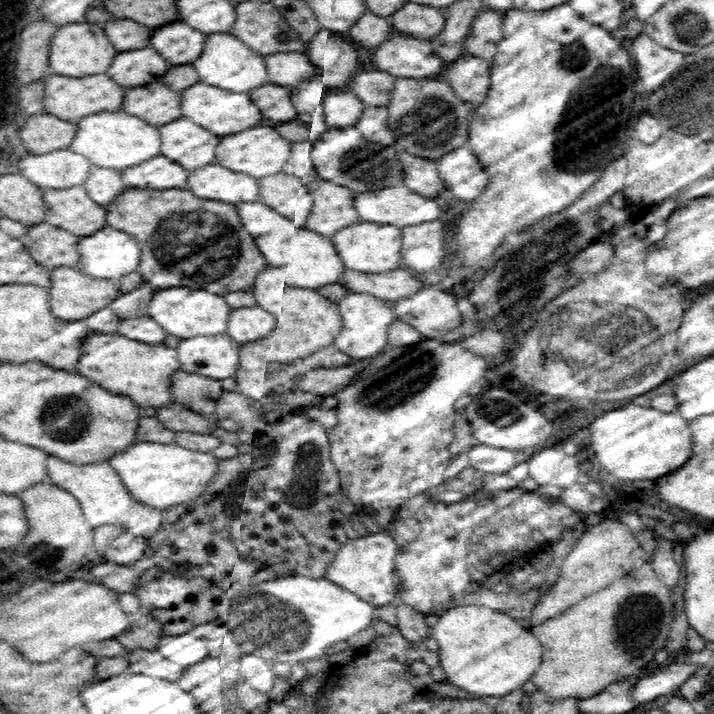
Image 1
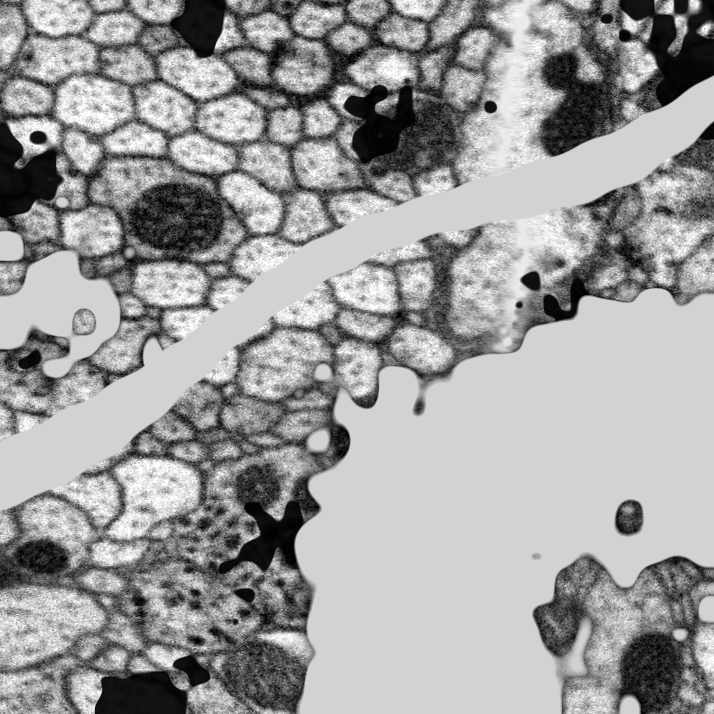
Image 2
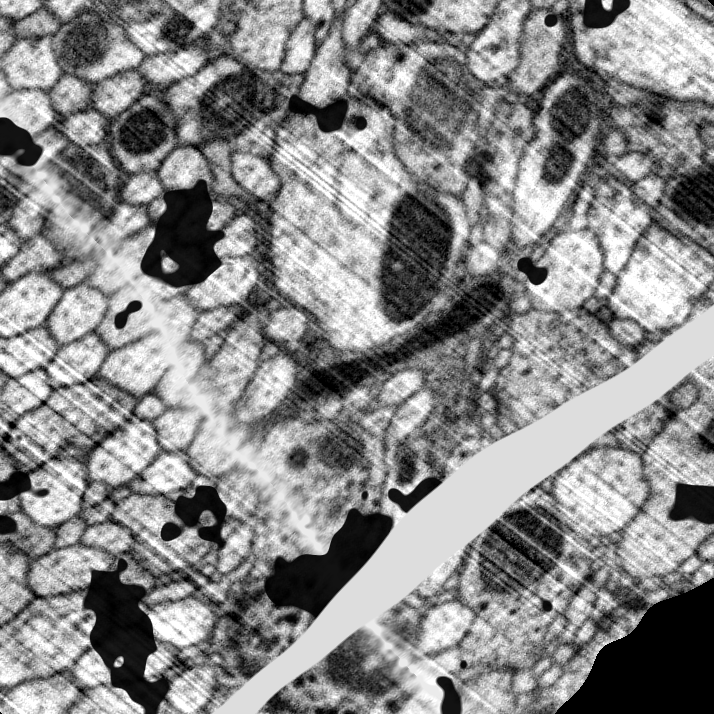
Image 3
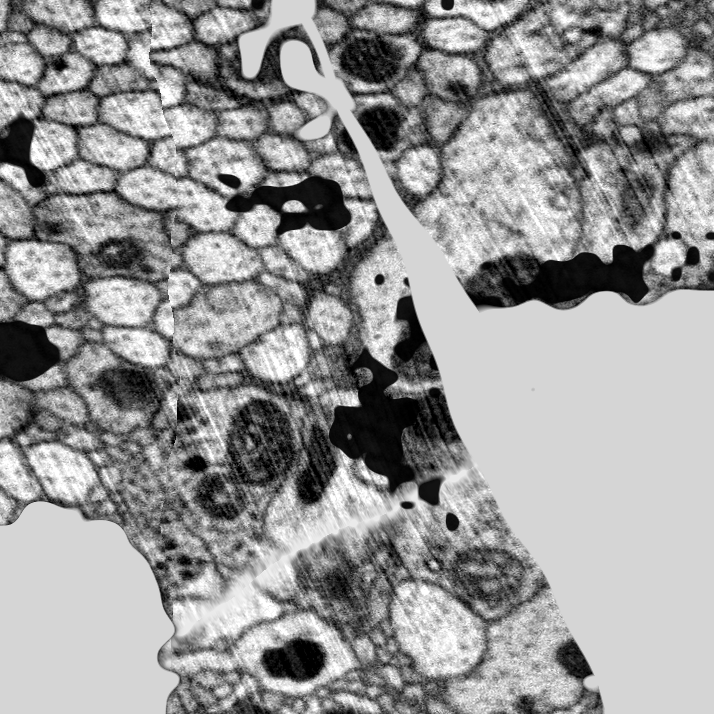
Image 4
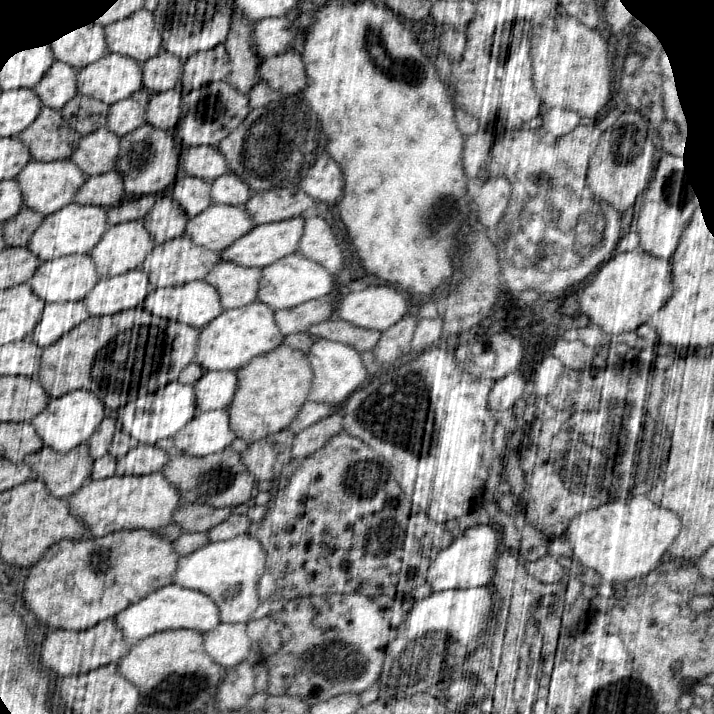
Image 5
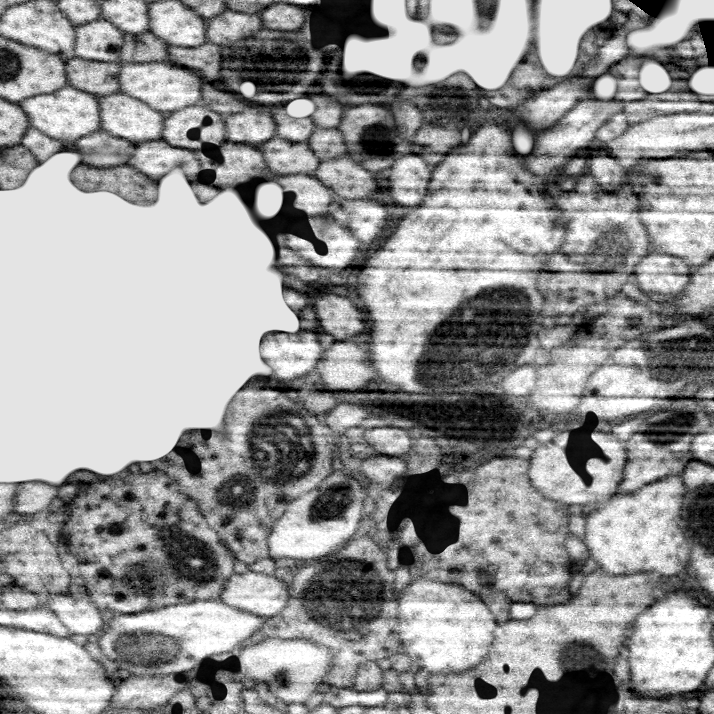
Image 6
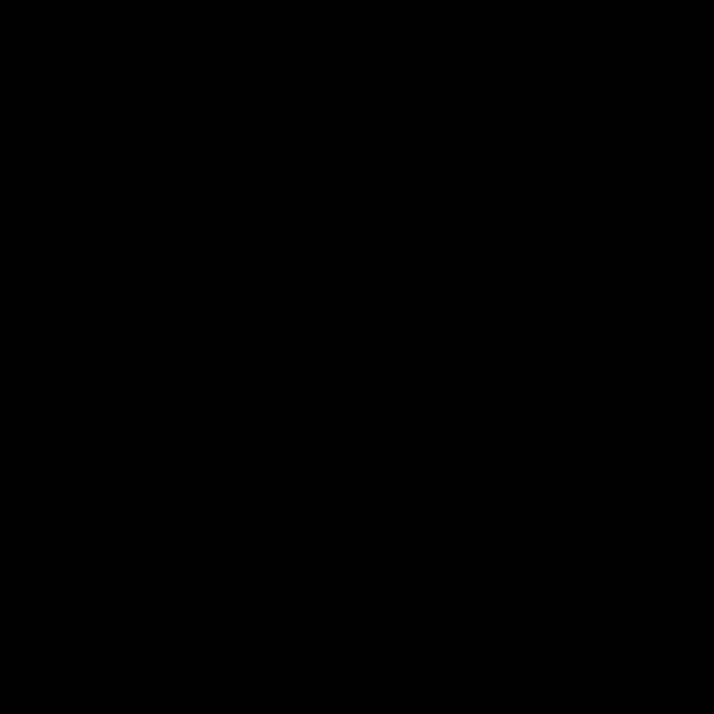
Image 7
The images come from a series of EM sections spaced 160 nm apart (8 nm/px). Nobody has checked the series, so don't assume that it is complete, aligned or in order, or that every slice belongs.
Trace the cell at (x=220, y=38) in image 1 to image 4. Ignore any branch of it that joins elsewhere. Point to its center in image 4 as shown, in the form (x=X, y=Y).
(x=159, y=28)

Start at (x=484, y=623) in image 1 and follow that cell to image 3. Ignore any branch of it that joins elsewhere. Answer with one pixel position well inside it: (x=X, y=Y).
(x=600, y=492)

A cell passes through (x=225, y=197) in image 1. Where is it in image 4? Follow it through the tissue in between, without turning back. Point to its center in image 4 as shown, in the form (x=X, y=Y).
(x=145, y=187)

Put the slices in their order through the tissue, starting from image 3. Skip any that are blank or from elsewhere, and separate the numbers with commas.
3, 6, 4, 5, 2, 1

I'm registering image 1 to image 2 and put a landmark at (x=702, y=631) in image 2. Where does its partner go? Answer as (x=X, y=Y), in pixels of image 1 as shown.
(x=687, y=590)

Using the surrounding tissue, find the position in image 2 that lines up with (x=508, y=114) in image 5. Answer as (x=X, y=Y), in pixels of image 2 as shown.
(x=641, y=275)

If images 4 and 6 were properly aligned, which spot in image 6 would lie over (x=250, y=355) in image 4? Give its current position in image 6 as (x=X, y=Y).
(x=272, y=359)

